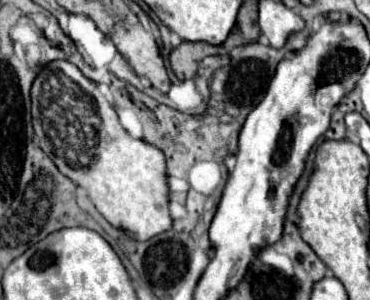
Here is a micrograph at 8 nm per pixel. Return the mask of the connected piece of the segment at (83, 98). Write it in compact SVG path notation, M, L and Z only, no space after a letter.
M67 60L45 64L33 80L31 104L39 148L67 178L87 190L107 222L141 242L171 228L163 152L145 140L131 138L113 106L75 64Z

